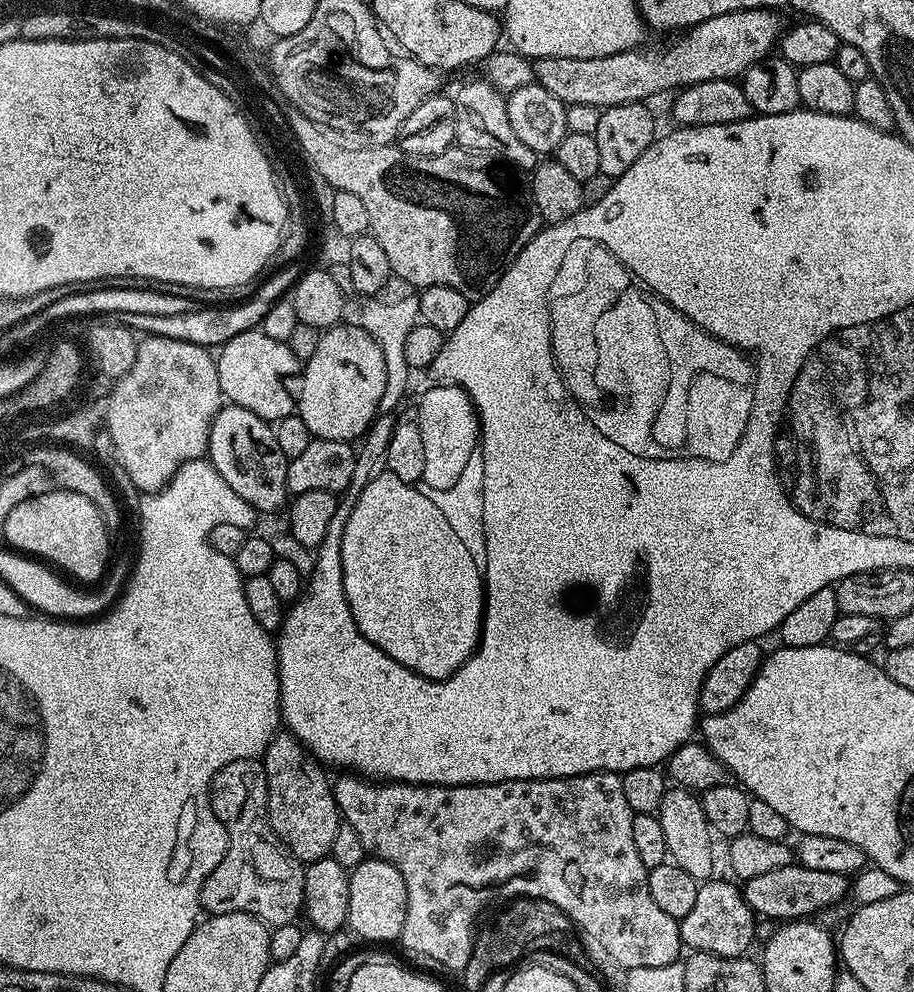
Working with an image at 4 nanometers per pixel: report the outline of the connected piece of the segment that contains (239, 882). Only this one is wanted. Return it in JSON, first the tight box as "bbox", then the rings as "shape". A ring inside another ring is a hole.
{"bbox":[200,756,305,926],"shape":[[[251,756],[250,758],[238,758],[238,762],[226,762],[226,766],[222,766],[222,770],[218,770],[218,774],[214,774],[212,779],[212,809],[218,818],[218,822],[224,824],[224,828],[228,831],[228,849],[222,858],[222,862],[218,862],[218,866],[214,866],[214,870],[210,870],[210,874],[206,878],[206,882],[202,882],[200,887],[200,907],[208,916],[217,916],[218,914],[230,914],[231,912],[245,912],[251,916],[256,916],[269,926],[277,924],[290,924],[301,915],[304,907],[304,870],[305,865],[297,860],[296,855],[285,846],[282,841],[276,837],[274,830],[270,826],[270,818],[268,817],[268,787],[266,786],[266,770],[264,769],[263,759]]]}

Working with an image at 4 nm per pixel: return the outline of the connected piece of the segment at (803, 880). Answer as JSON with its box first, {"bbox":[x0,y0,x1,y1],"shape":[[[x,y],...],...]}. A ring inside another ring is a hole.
{"bbox":[742,862,850,922],"shape":[[[793,862],[761,874],[758,878],[743,881],[742,891],[745,902],[752,907],[757,917],[768,922],[787,922],[812,918],[815,912],[823,913],[839,905],[840,899],[849,895],[850,880],[842,874],[826,874],[826,870],[810,870],[799,862]]]}

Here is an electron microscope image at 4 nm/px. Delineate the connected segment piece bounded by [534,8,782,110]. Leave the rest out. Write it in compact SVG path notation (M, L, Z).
M771 8L734 10L695 24L681 35L681 40L665 48L645 47L602 58L542 58L535 61L534 80L566 106L583 102L601 110L619 104L638 104L647 101L647 96L671 93L698 82L736 80L777 47L782 35L780 16L779 11Z

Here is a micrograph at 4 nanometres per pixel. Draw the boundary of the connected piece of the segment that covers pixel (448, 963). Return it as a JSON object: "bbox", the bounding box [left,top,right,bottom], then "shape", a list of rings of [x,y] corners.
{"bbox":[332,772,682,974],"shape":[[[587,772],[584,776],[567,776],[566,778],[554,778],[553,780],[507,780],[506,782],[498,782],[497,784],[463,784],[462,786],[438,786],[437,784],[401,784],[399,782],[373,782],[371,779],[365,778],[359,774],[340,774],[335,777],[332,785],[332,793],[336,799],[336,805],[340,808],[340,814],[343,823],[349,824],[358,834],[358,838],[362,838],[362,846],[365,853],[369,857],[385,860],[390,862],[390,866],[394,866],[394,870],[398,870],[398,874],[402,874],[402,882],[406,882],[406,894],[408,895],[408,905],[406,906],[406,926],[402,926],[402,934],[399,938],[401,945],[405,944],[412,952],[417,952],[420,956],[425,956],[428,960],[433,960],[436,964],[441,964],[444,968],[456,974],[463,973],[466,962],[470,962],[470,950],[474,939],[474,927],[472,923],[476,920],[476,915],[487,906],[491,900],[496,900],[499,896],[508,896],[504,898],[527,898],[530,900],[545,900],[554,906],[558,906],[558,910],[562,910],[576,925],[577,929],[587,939],[598,942],[600,948],[606,950],[606,954],[610,954],[610,958],[614,958],[614,962],[618,962],[618,966],[630,969],[632,967],[648,967],[648,966],[668,966],[681,959],[682,941],[680,938],[680,921],[670,918],[670,914],[666,914],[654,902],[654,897],[650,895],[650,886],[648,885],[648,870],[642,858],[638,858],[638,850],[634,847],[634,837],[632,833],[633,810],[630,802],[626,802],[626,794],[622,794],[622,782],[620,776],[615,772]]]}

